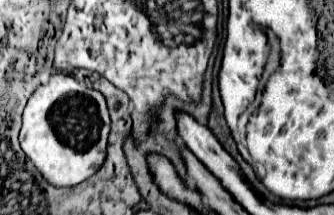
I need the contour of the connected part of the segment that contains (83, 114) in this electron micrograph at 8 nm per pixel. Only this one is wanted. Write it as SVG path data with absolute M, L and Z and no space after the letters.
M56 72L48 84L34 90L24 108L20 148L52 186L76 186L104 164L110 124L106 98L98 90L80 86L70 74Z

